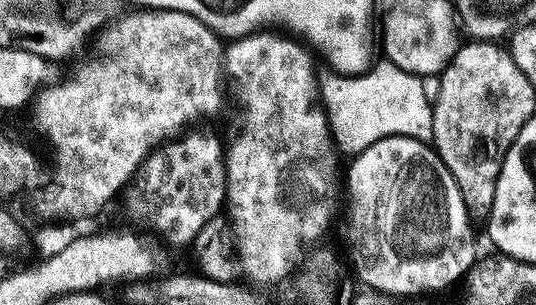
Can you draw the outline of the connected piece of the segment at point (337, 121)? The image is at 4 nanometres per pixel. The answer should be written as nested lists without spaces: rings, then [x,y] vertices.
[[[377,60],[365,73],[357,74],[356,105],[325,105],[333,142],[349,155],[362,153],[382,138],[408,137],[429,142],[434,135],[433,104],[424,94],[422,78],[404,71],[391,61]]]

